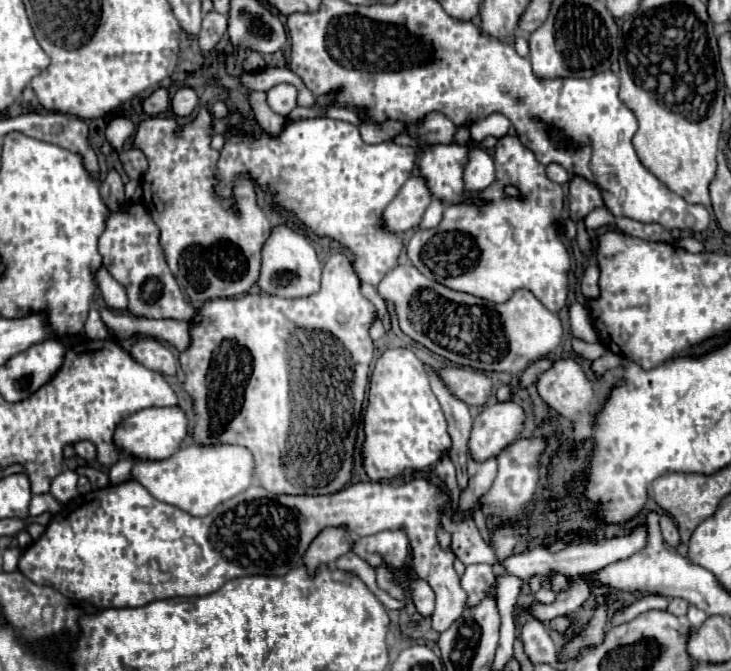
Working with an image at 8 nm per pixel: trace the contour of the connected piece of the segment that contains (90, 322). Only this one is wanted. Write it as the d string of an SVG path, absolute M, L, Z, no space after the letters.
M91 309L89 311L89 317L85 321L85 329L83 331L85 331L85 337L87 339L109 339L111 337L111 333L105 327L105 323L101 321L97 309Z

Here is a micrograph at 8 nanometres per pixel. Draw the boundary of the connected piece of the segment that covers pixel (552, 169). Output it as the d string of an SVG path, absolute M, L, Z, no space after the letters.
M549 163L549 165L547 165L547 177L549 177L551 181L559 183L559 185L565 185L565 183L569 181L567 171L565 171L561 165L557 165L557 163Z

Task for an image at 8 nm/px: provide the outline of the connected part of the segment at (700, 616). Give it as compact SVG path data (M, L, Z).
M689 607L689 613L687 613L687 619L689 619L689 623L691 623L691 627L701 627L705 621L707 621L707 615L701 611L701 609L697 609L697 607Z

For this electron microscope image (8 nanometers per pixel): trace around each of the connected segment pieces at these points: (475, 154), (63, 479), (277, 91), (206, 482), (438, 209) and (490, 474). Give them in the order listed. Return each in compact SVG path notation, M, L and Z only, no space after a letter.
M479 145L469 147L469 159L463 169L463 181L465 181L465 191L481 191L489 187L495 179L495 169L493 169L493 157Z
M67 469L67 471L63 471L61 475L57 475L55 479L53 479L53 487L51 487L51 495L57 499L57 501L61 501L61 503L67 503L67 501L71 501L73 497L77 497L77 473L75 471L71 471L71 469Z
M275 85L267 91L269 107L279 115L289 115L297 107L297 89L293 85Z
M185 445L161 461L137 461L133 467L137 479L153 497L179 507L195 517L209 515L219 503L243 493L255 483L255 461L247 447L241 445Z
M433 199L433 203L427 207L419 227L421 229L429 229L429 227L437 227L439 221L443 219L443 211L445 211L445 203L441 199Z
M471 455L467 457L467 471L469 471L469 485L461 493L459 509L461 513L467 513L477 507L477 499L489 491L495 475L497 475L497 459L491 457L487 461L475 461Z

